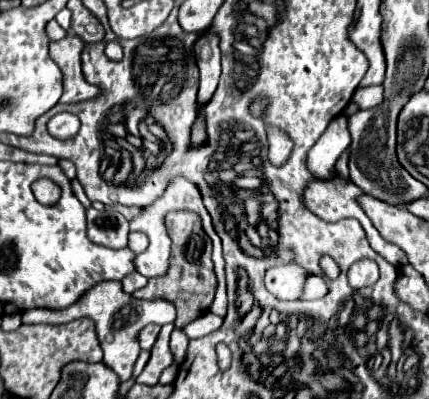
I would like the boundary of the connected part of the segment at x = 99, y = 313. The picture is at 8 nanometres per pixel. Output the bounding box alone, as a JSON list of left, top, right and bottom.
[21,282,175,382]

